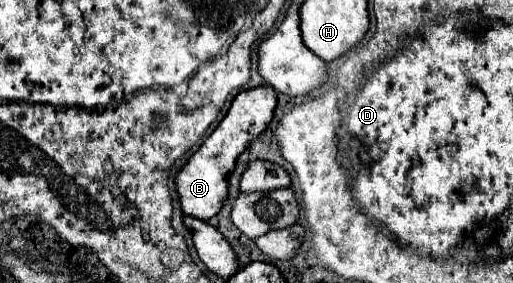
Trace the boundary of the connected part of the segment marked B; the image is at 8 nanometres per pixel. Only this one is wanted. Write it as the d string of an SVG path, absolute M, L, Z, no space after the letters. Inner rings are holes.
M259 86L251 90L243 90L235 96L227 116L219 122L213 134L201 144L201 148L187 160L187 164L175 176L175 188L181 200L183 214L209 220L213 218L227 198L227 176L233 172L237 156L267 128L273 118L273 110L277 106L277 94L271 86Z

